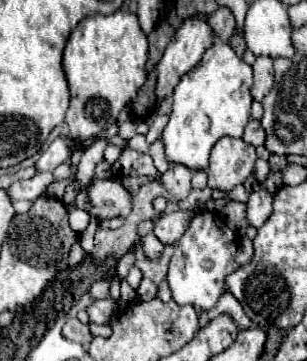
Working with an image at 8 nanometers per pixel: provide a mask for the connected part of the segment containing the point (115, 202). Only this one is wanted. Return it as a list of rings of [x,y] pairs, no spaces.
[[[96,179],[90,187],[90,203],[94,205],[92,217],[110,219],[110,217],[128,217],[132,211],[132,193],[116,179]]]

